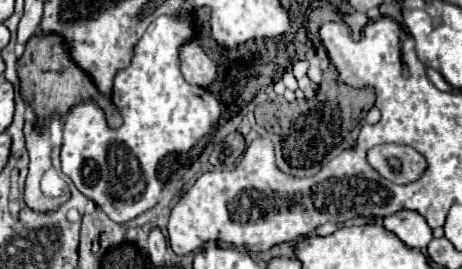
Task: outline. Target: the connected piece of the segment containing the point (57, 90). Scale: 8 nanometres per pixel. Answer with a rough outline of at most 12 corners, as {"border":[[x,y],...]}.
{"border":[[34,33],[18,59],[38,125],[94,99],[112,129],[122,115],[60,35]]}

